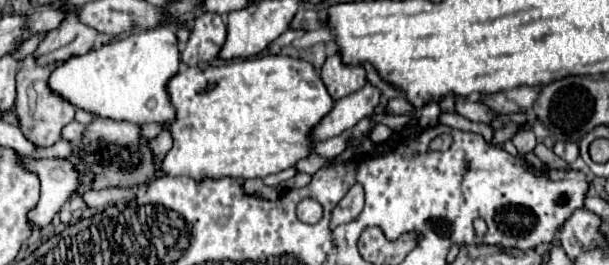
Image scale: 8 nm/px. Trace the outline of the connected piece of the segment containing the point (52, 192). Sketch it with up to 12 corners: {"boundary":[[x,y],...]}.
{"boundary":[[21,157],[39,173],[41,201],[29,213],[41,229],[77,193],[65,159]]}

